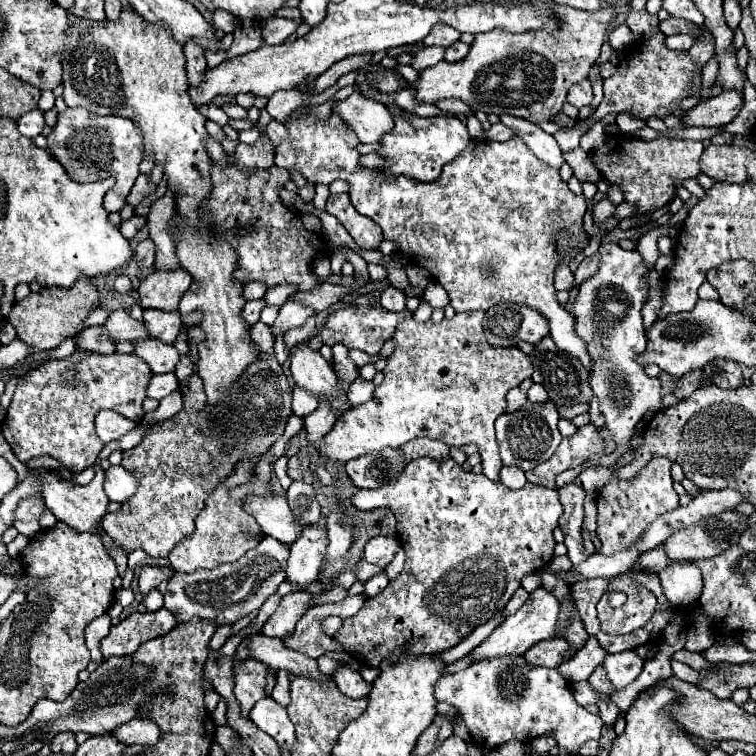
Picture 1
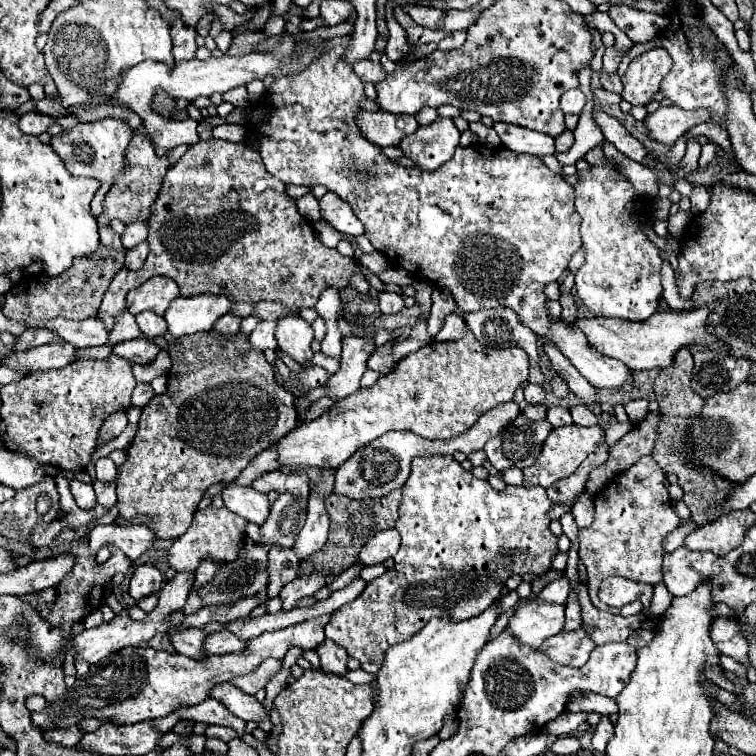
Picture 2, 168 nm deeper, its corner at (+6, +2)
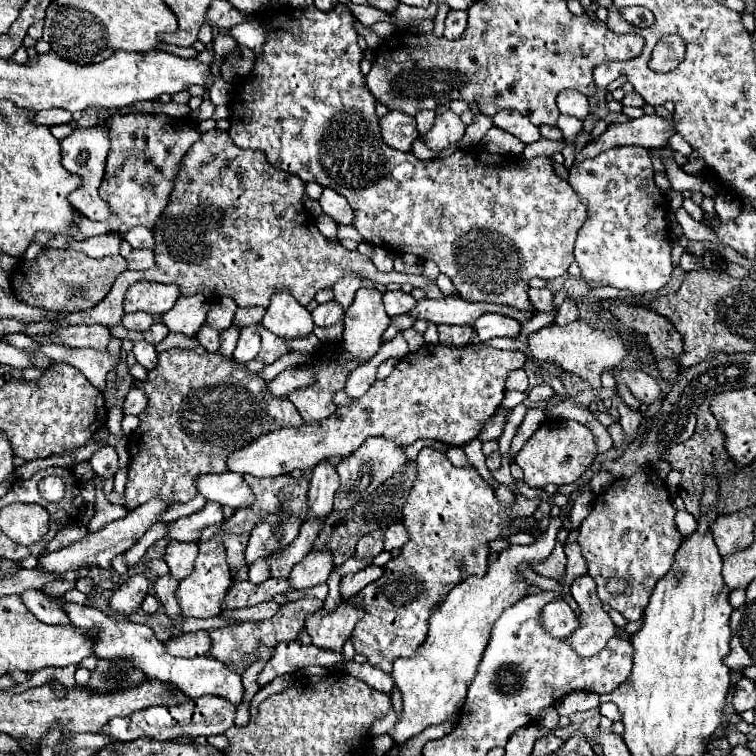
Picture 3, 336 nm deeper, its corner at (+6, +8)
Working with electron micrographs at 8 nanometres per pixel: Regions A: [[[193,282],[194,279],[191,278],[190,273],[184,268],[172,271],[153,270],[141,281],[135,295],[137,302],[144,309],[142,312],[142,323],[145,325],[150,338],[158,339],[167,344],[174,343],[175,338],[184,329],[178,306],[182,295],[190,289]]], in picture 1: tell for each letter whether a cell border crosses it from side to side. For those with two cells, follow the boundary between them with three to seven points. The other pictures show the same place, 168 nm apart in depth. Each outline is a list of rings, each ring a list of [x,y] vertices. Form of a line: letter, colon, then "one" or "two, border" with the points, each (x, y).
A: two, border (144, 310), (147, 308), (157, 308), (164, 311), (177, 310)

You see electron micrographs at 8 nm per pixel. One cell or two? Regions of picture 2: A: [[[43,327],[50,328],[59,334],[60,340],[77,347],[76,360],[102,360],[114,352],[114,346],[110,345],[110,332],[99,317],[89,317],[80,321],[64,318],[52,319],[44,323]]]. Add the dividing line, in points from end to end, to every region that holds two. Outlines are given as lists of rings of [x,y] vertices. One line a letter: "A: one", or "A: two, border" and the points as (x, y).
A: two, border (109, 344), (93, 346), (78, 348)

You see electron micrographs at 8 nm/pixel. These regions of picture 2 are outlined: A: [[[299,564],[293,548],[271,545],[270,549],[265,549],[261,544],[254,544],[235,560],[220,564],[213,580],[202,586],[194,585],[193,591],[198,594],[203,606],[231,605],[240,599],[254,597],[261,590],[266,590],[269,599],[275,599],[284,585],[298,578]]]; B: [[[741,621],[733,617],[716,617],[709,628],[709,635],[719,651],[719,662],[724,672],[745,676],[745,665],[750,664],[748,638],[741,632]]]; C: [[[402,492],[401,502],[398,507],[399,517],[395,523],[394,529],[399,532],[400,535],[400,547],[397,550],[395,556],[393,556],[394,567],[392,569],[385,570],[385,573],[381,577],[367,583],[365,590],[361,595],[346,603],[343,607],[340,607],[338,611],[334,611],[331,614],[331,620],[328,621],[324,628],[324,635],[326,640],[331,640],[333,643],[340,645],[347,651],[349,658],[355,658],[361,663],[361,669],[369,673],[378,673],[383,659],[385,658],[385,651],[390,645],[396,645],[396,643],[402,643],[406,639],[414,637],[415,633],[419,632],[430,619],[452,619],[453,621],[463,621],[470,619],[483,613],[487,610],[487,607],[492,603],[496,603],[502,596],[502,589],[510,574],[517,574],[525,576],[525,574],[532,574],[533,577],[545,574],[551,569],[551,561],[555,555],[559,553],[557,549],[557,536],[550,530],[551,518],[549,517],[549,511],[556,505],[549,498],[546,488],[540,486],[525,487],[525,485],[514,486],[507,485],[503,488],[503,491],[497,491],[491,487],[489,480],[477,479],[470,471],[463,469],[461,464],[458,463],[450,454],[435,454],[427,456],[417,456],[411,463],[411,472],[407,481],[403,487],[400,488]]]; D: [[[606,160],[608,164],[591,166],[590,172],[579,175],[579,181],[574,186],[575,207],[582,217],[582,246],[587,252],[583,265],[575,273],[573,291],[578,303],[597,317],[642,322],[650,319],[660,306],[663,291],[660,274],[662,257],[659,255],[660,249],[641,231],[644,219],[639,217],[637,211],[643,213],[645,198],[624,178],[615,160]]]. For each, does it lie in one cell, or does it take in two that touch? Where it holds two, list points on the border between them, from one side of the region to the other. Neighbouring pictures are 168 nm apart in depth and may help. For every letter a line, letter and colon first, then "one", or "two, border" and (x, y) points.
A: two, border (268, 549), (267, 569), (266, 589)
B: two, border (719, 654), (728, 654), (744, 665)
C: one
D: one

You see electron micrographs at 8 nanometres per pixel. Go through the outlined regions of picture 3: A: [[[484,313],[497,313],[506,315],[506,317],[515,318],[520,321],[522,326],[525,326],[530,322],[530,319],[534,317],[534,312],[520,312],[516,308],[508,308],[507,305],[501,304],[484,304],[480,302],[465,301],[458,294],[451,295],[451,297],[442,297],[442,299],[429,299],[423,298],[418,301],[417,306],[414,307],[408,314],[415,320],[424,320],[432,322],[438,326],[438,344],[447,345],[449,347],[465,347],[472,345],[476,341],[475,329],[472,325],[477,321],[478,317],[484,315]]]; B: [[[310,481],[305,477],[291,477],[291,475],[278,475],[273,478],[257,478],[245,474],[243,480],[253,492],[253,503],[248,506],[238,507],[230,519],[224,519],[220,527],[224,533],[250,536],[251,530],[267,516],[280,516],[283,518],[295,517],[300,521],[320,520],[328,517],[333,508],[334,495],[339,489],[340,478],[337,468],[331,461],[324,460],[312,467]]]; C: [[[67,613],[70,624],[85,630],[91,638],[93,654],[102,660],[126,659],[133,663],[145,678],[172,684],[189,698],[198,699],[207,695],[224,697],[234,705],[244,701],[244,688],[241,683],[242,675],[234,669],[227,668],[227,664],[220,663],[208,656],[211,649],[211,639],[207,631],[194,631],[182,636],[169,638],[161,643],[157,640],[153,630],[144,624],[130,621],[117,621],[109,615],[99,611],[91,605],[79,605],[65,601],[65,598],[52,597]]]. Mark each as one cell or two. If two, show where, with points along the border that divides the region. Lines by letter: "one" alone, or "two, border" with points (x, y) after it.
A: two, border (437, 325), (440, 323), (451, 325), (467, 323), (471, 325)
B: two, border (310, 481), (307, 491), (306, 519)
C: two, border (164, 644), (165, 650), (174, 656), (193, 657), (203, 654), (207, 655)

